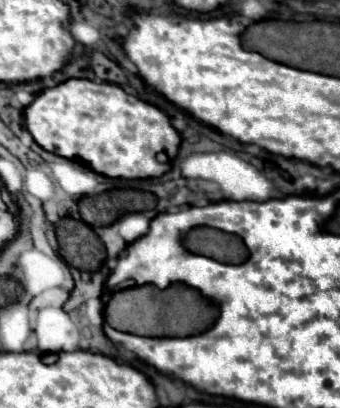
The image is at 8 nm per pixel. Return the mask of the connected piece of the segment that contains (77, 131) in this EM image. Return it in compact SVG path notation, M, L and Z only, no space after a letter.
M67 80L55 88L43 90L31 106L23 112L27 130L35 138L35 142L45 148L47 152L53 152L63 158L73 158L85 162L91 170L109 176L109 178L125 178L125 180L139 180L139 178L157 178L169 172L169 166L161 164L157 156L165 152L171 160L179 152L181 136L171 126L171 118L159 110L157 106L127 94L121 86L109 84L109 82L91 82L91 80Z

